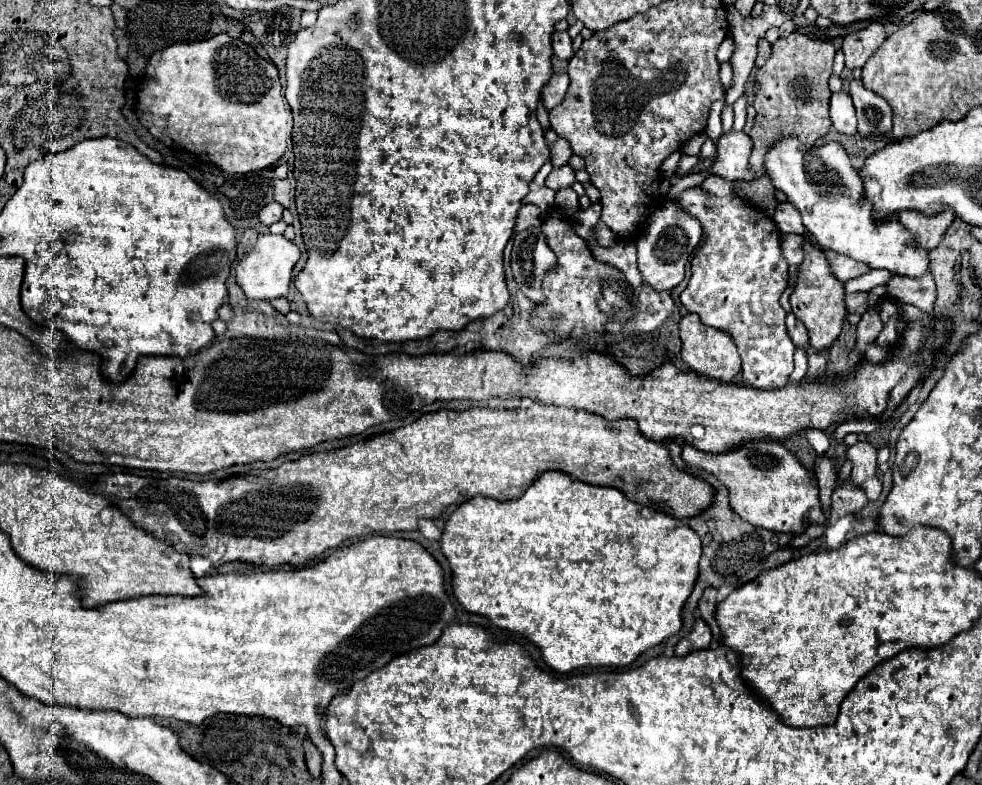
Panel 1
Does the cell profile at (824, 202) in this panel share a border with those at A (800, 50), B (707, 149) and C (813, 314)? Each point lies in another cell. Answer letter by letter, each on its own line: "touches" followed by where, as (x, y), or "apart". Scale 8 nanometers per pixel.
A: touches (781, 140)
B: apart
C: touches (815, 241)

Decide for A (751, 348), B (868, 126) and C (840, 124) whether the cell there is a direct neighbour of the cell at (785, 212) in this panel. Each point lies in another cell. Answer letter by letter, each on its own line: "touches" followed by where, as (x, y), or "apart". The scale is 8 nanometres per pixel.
A: touches (775, 223)
B: apart
C: apart

